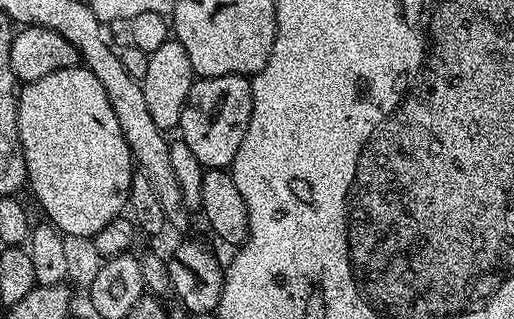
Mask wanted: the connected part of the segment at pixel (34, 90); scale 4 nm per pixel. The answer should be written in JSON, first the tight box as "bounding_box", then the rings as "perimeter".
{"bounding_box":[18,68,134,238],"perimeter":[[[67,68],[46,74],[46,78],[27,81],[20,90],[18,134],[22,134],[22,150],[26,154],[28,188],[48,215],[45,217],[65,237],[93,238],[129,207],[134,173],[132,151],[126,146],[126,138],[122,138],[122,126],[118,126],[118,118],[110,110],[110,98],[106,98],[102,82],[94,78],[89,68]]]}

